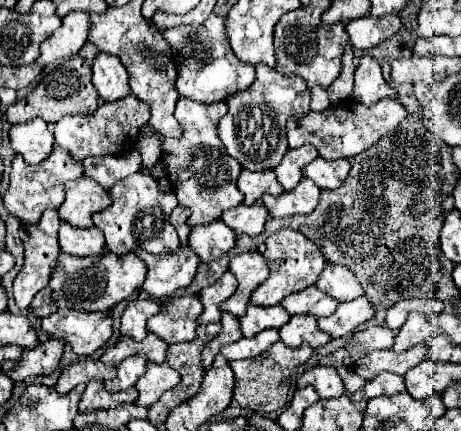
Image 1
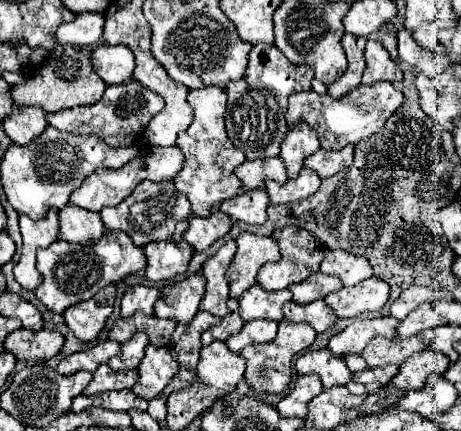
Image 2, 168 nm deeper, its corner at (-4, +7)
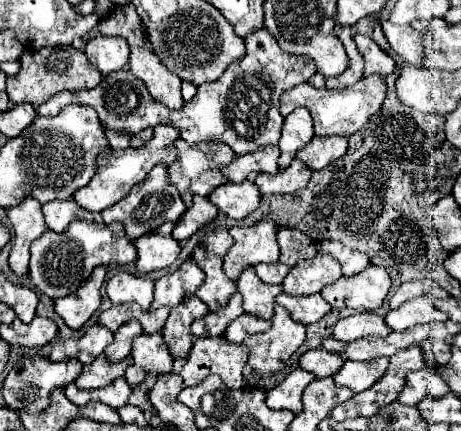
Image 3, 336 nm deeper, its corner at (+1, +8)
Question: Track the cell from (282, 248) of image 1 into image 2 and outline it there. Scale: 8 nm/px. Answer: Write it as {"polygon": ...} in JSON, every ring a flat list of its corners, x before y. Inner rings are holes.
{"polygon":[[284,227,278,237,282,259,272,265,264,265,258,271,256,281,266,291,280,291,292,283,304,281,308,275,320,269,326,245,316,241,312,233,300,227]]}

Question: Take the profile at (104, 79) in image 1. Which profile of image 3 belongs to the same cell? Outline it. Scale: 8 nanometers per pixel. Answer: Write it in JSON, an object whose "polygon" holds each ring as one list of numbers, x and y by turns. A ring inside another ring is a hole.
{"polygon":[[97,36,89,40,85,46,85,54,103,76,125,68,129,62,127,40,117,36]]}

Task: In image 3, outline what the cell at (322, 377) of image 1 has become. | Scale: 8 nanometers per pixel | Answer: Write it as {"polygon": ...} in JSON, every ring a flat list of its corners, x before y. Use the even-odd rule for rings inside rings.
{"polygon":[[323,348,309,350,309,352,301,354,301,358,299,358,299,368,315,374,317,378,335,376,335,372,339,372,341,366,343,366,343,358,337,354,331,354]]}

